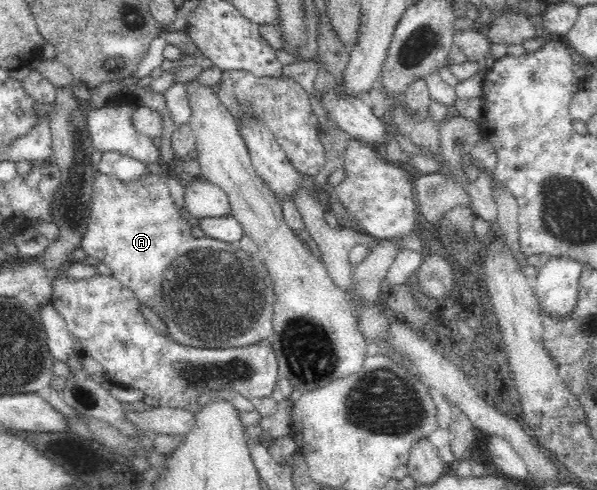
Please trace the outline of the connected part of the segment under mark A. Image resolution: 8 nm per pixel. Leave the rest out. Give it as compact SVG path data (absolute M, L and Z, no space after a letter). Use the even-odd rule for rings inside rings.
M148 172L143 178L126 183L118 179L97 173L93 181L93 194L91 198L90 218L87 230L81 241L81 248L86 256L99 258L101 262L110 267L112 275L122 283L122 286L134 291L141 304L156 311L156 314L165 321L167 334L176 342L190 346L190 348L238 348L239 345L255 344L256 341L271 340L272 337L272 310L274 309L275 292L274 283L263 264L260 256L251 256L239 248L238 243L222 242L210 236L195 238L192 235L190 223L180 216L180 211L174 205L170 192L165 184L168 175L158 176Z

